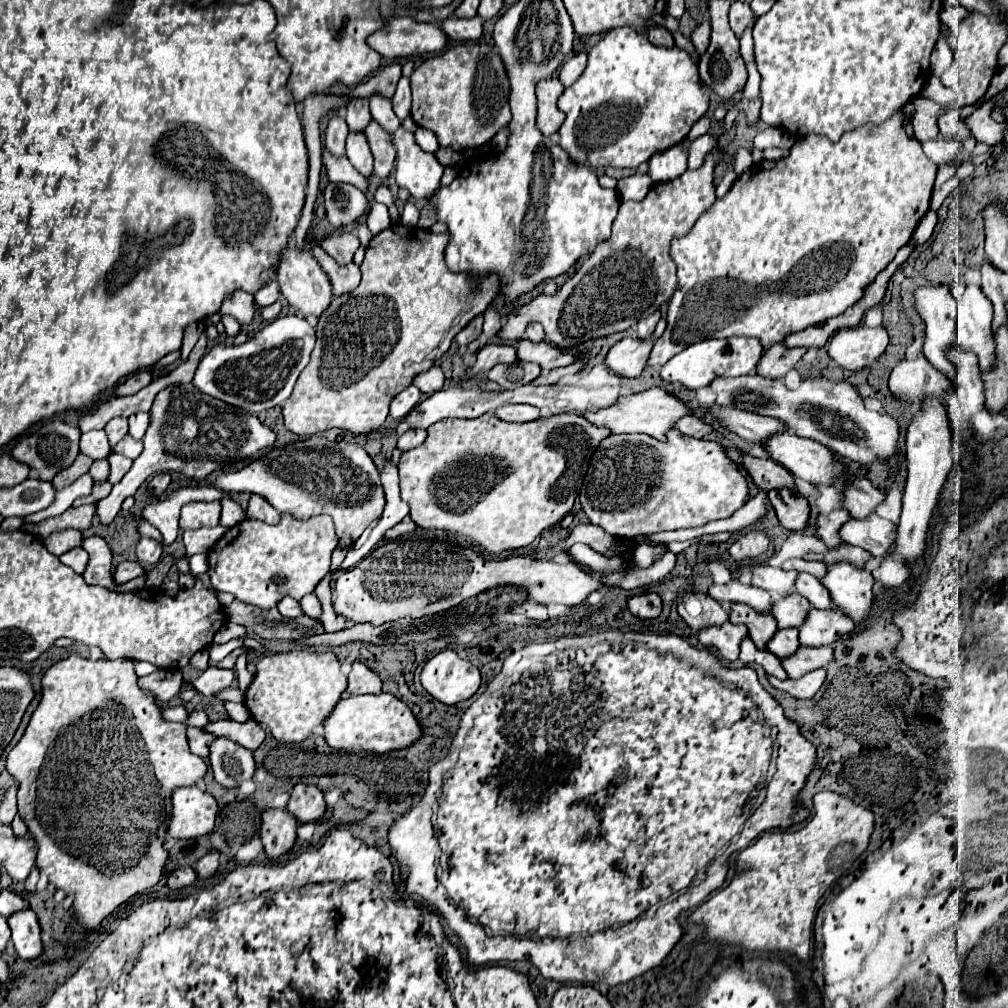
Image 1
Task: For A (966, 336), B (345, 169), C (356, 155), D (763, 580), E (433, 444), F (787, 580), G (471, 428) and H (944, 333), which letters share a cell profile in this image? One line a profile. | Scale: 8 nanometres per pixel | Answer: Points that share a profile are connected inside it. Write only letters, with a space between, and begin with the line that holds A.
A
B
C
D F
E G
H

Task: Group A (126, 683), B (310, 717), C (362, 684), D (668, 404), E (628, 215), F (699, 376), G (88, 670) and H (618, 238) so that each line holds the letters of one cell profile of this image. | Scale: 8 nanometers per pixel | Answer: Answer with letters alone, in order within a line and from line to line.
A G
B
C
D
E H
F

